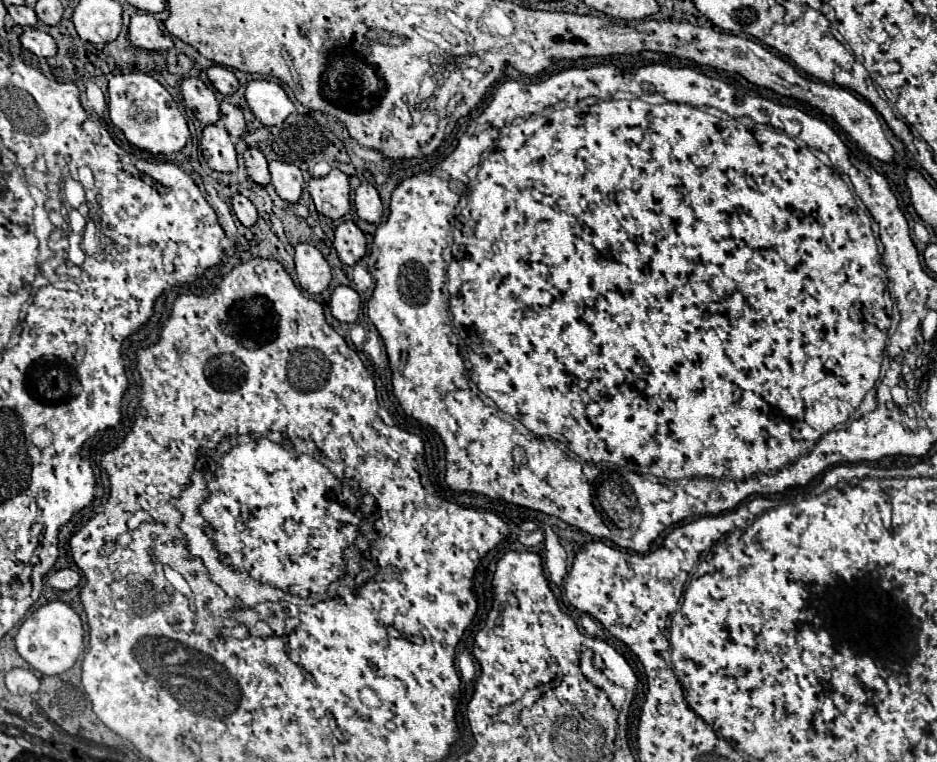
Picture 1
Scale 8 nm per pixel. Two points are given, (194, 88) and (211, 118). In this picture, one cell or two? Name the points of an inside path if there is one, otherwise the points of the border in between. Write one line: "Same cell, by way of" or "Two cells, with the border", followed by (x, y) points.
Same cell, by way of (199, 99)

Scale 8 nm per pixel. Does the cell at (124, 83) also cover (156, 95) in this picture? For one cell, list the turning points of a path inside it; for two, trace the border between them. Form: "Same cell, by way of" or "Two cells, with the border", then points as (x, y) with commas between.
Same cell, by way of (136, 79), (151, 91)

